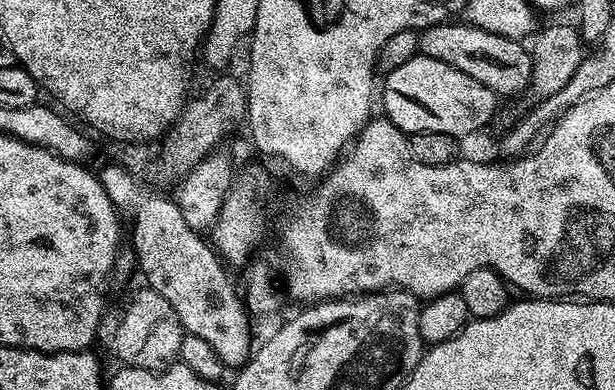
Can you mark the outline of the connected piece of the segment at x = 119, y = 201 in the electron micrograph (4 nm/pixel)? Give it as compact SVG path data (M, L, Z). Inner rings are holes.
M109 164L102 172L99 172L99 179L103 190L107 190L107 198L116 206L118 213L133 216L133 245L135 251L135 264L146 276L148 287L154 288L171 306L175 306L175 314L179 314L179 322L184 326L186 333L190 336L204 338L211 345L211 350L219 354L226 369L236 370L249 359L254 351L253 328L249 325L251 313L245 306L240 291L233 289L229 281L226 265L220 256L217 255L212 243L197 233L191 226L187 226L186 219L179 204L172 195L164 196L153 188L148 188L139 177L133 172L128 172L121 164Z

